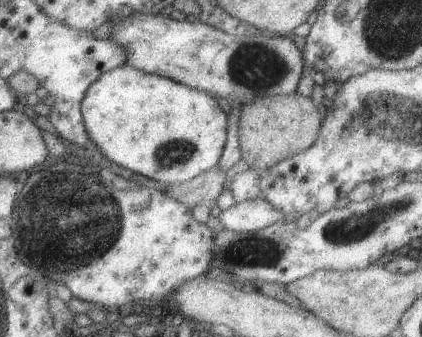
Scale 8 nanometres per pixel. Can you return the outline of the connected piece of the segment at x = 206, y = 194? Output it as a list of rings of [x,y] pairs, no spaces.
[[[217,163],[213,169],[201,173],[191,181],[180,184],[168,184],[166,192],[179,203],[185,203],[189,209],[203,204],[210,206],[219,199],[219,195],[226,188],[225,176],[227,171],[221,169],[220,163]]]

